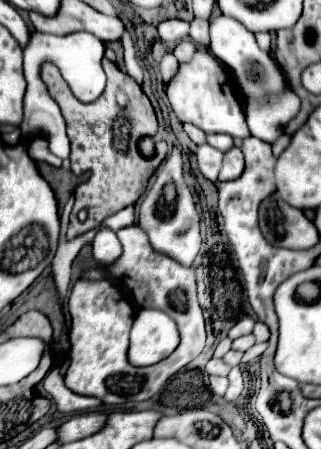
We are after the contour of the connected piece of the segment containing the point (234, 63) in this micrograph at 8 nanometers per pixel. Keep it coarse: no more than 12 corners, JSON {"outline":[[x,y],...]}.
{"outline":[[215,16],[209,52],[243,94],[287,88],[275,60],[235,18]]}

